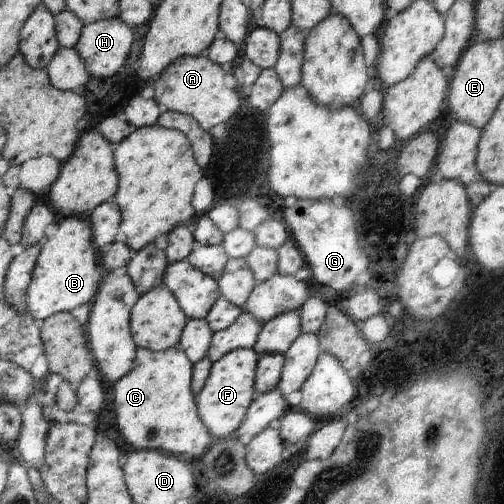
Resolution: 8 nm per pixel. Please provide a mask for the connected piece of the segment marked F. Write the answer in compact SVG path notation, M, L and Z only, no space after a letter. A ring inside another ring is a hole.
M237 349L221 357L213 366L203 390L197 395L198 411L215 439L227 439L242 426L257 396L255 388L258 362L262 354L255 349Z

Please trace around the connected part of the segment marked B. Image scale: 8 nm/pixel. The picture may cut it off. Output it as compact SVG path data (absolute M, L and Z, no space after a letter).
M67 215L57 232L43 241L26 296L31 316L44 321L54 314L71 312L81 304L94 302L100 289L97 280L100 262L97 262L97 250L93 246L93 229L85 220Z

